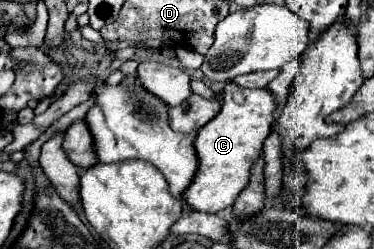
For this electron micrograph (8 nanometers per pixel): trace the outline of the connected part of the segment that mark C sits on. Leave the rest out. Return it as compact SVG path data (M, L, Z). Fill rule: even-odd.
M229 82L225 86L221 112L199 130L195 138L195 150L199 154L199 174L191 190L185 194L185 202L195 212L217 214L231 208L235 198L245 190L251 180L251 168L263 154L263 144L271 134L275 122L277 100L271 90L247 90Z

